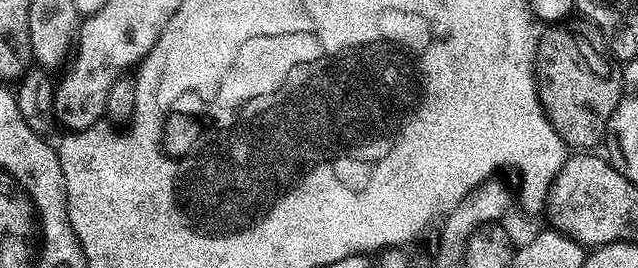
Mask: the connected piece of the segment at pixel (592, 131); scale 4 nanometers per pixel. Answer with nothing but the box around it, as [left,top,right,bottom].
[534,17,621,149]

